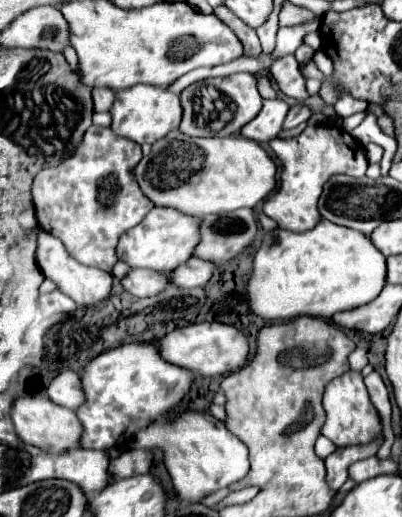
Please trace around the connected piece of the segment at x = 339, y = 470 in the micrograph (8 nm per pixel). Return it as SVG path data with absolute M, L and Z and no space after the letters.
M382 436L378 438L378 442L366 444L366 446L344 446L344 448L336 448L334 454L330 454L328 458L324 458L326 464L326 484L330 486L330 490L340 490L340 486L348 480L348 468L352 462L356 460L364 460L368 456L374 456L378 452L382 444Z

